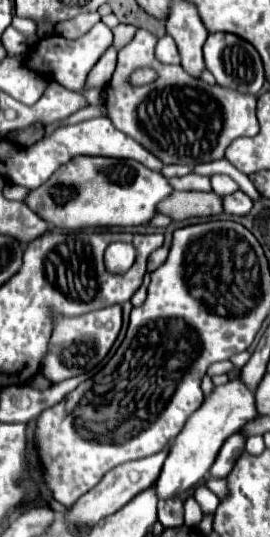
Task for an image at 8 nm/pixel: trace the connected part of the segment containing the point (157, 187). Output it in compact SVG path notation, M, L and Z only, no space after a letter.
M80 157L72 159L26 199L28 207L44 221L62 231L75 232L99 227L146 225L158 213L158 203L172 195L168 179L132 159Z

